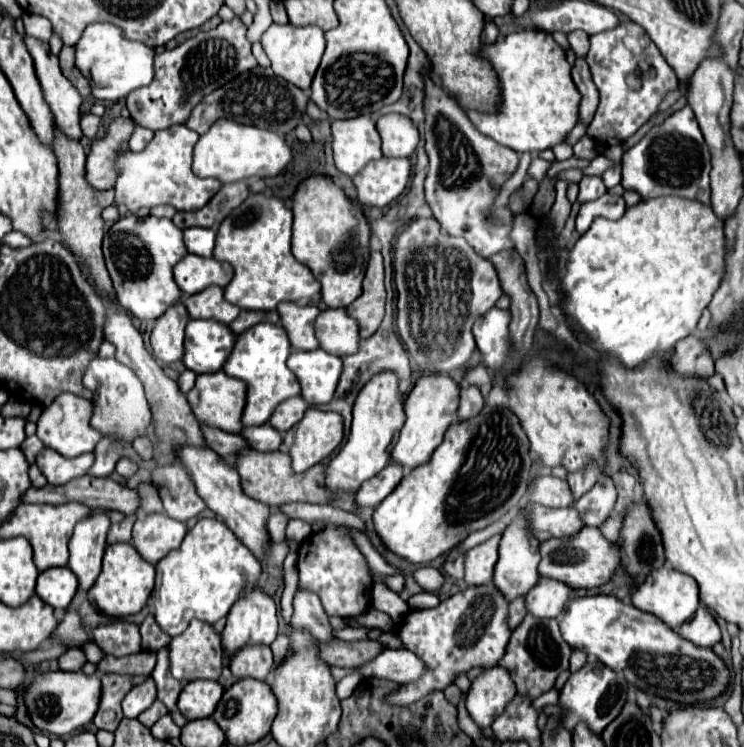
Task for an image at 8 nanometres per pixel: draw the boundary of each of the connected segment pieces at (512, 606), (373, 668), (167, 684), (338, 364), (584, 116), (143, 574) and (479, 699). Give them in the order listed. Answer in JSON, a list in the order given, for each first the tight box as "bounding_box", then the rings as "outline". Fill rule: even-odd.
[{"bounding_box":[507,596,526,630],"outline":[[[525,596],[515,599],[509,604],[507,623],[514,630],[526,616]]]},{"bounding_box":[354,649,422,683],"outline":[[[384,649],[380,655],[356,667],[354,671],[364,679],[376,677],[402,683],[412,681],[414,677],[418,677],[418,673],[422,673],[422,661],[418,661],[418,657],[414,657],[414,653],[410,653],[408,649]]]},{"bounding_box":[152,647,182,713],"outline":[[[168,647],[160,649],[158,651],[158,661],[156,661],[156,667],[152,671],[152,679],[156,681],[156,691],[158,691],[158,701],[162,701],[170,713],[178,711],[176,707],[176,701],[178,701],[178,695],[182,691],[182,683],[176,681],[174,677],[170,677],[170,671],[168,671]]]},{"bounding_box":[288,349,342,407],"outline":[[[322,349],[316,351],[294,351],[288,357],[288,369],[298,377],[302,385],[302,397],[310,407],[326,405],[332,401],[342,375],[342,359]]]},{"bounding_box":[572,59,598,125],"outline":[[[576,59],[576,65],[572,67],[572,79],[582,95],[580,109],[578,109],[578,121],[584,125],[590,125],[594,111],[598,107],[598,89],[590,77],[590,69],[584,59]]]},{"bounding_box":[88,543,154,617],"outline":[[[114,543],[106,547],[104,553],[104,563],[102,563],[102,573],[98,577],[98,581],[92,585],[88,599],[92,605],[98,605],[98,611],[110,615],[110,617],[124,617],[124,615],[134,615],[138,613],[152,589],[154,589],[154,565],[144,561],[140,557],[140,553],[134,549],[134,545],[130,543]]]},{"bounding_box":[466,665,514,729],"outline":[[[496,665],[484,669],[484,673],[472,681],[470,693],[466,697],[466,709],[480,729],[488,729],[496,717],[506,711],[514,697],[514,681],[510,681],[506,669],[498,669]]]}]

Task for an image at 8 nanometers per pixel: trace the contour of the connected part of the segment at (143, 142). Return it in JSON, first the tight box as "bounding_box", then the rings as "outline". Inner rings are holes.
{"bounding_box":[130,125,154,151],"outline":[[[136,125],[134,133],[132,133],[132,139],[130,139],[130,149],[132,149],[132,151],[142,151],[142,149],[150,143],[152,137],[154,137],[154,131]]]}

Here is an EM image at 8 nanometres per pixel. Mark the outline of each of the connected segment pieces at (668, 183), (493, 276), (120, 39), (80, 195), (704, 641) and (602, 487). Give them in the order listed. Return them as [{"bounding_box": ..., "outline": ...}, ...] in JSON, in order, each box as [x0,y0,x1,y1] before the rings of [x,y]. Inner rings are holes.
[{"bounding_box":[622,107,710,205],"outline":[[[684,107],[676,113],[672,113],[662,125],[654,127],[652,131],[646,133],[646,137],[630,147],[624,153],[622,159],[622,187],[626,191],[636,191],[642,199],[656,199],[656,197],[684,197],[684,199],[694,199],[704,205],[710,205],[710,149],[706,147],[706,141],[702,137],[702,131],[698,127],[698,121],[692,113],[690,107]]]},{"bounding_box":[394,219,502,375],"outline":[[[414,219],[404,227],[394,243],[394,281],[398,289],[398,333],[406,345],[412,359],[420,365],[426,375],[452,373],[462,369],[472,353],[476,351],[476,341],[472,337],[472,325],[478,317],[488,313],[502,295],[502,285],[496,267],[474,253],[466,241],[448,237],[442,233],[438,221]]]},{"bounding_box":[76,23,154,101],"outline":[[[92,23],[86,27],[82,39],[76,43],[76,65],[90,81],[92,95],[102,101],[120,101],[126,99],[128,93],[150,85],[154,79],[154,49],[140,43],[130,41],[122,35],[122,31],[110,23]]]},{"bounding_box":[54,129,114,297],"outline":[[[56,129],[56,145],[54,145],[54,155],[58,159],[58,205],[56,205],[56,213],[58,213],[58,231],[64,239],[64,243],[68,245],[68,249],[74,255],[80,255],[86,265],[90,265],[90,273],[94,273],[94,281],[98,281],[98,285],[102,285],[102,289],[106,289],[108,297],[114,297],[114,289],[104,265],[104,257],[102,257],[102,235],[104,235],[104,219],[102,219],[102,211],[104,207],[114,203],[114,189],[108,191],[94,191],[86,185],[84,179],[84,161],[86,161],[86,153],[82,149],[80,143],[70,141],[66,135],[62,135]]]},{"bounding_box":[678,607,722,647],"outline":[[[700,607],[698,613],[694,613],[694,617],[686,621],[678,633],[680,637],[692,641],[698,647],[714,647],[716,643],[720,643],[722,637],[718,623],[704,607]]]},{"bounding_box":[576,477,616,527],"outline":[[[598,477],[594,489],[586,493],[582,499],[576,501],[576,511],[580,513],[580,519],[588,527],[600,527],[614,511],[616,505],[616,489],[612,485],[612,479]]]}]

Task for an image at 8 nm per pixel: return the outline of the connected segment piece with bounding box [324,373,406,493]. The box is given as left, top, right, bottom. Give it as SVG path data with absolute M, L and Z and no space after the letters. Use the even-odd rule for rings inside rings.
M382 373L382 377L368 381L362 387L362 393L358 393L358 401L354 403L354 419L348 441L326 467L324 487L332 493L358 491L364 481L376 477L390 463L390 445L404 419L402 397L398 395L398 379L394 373Z

